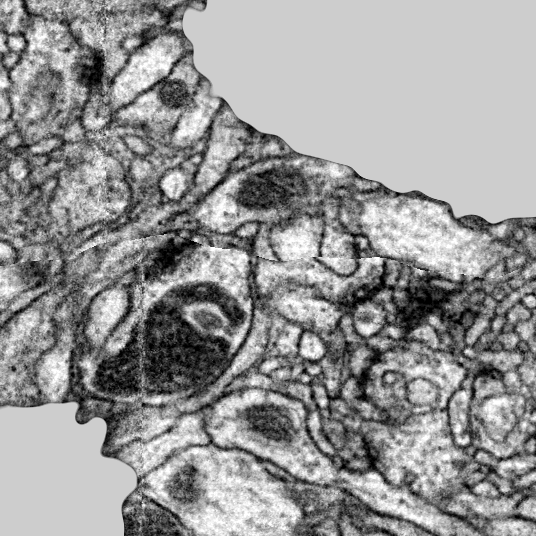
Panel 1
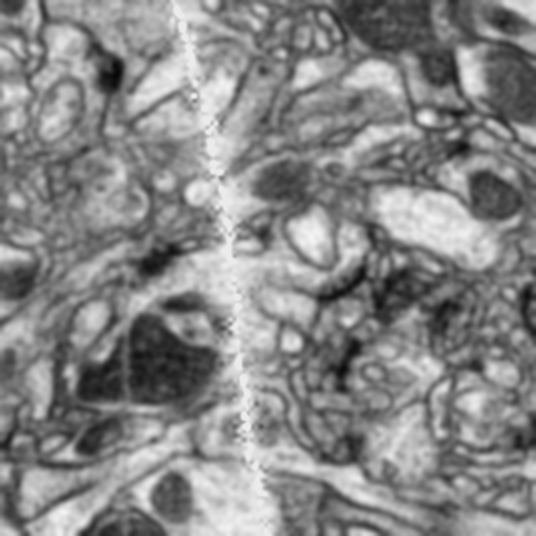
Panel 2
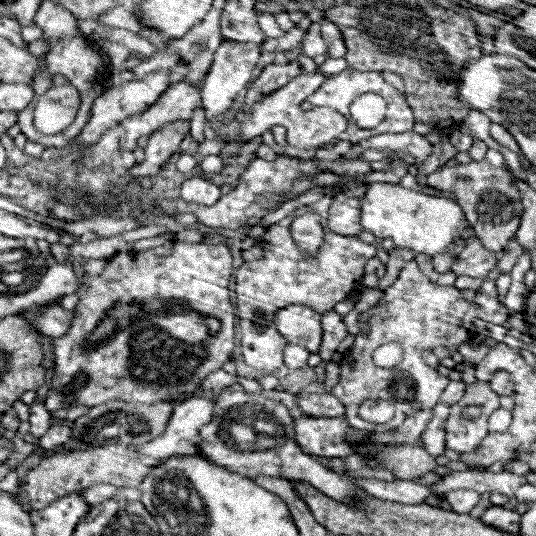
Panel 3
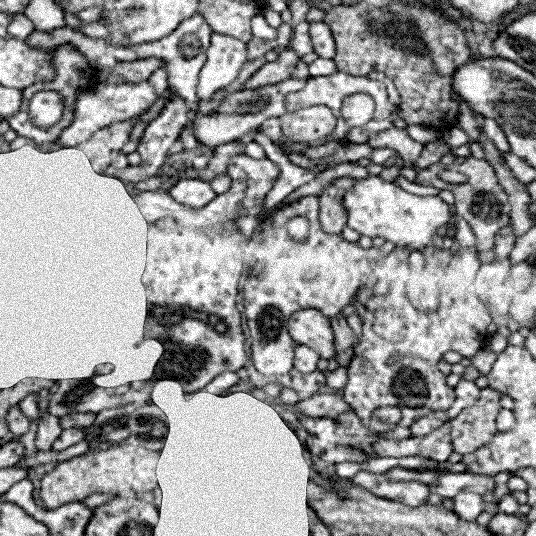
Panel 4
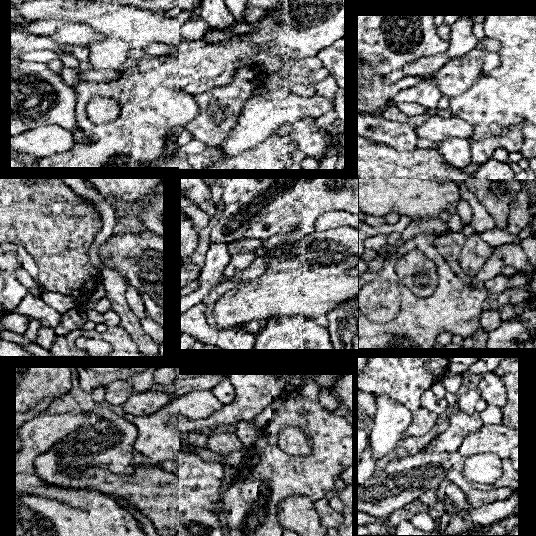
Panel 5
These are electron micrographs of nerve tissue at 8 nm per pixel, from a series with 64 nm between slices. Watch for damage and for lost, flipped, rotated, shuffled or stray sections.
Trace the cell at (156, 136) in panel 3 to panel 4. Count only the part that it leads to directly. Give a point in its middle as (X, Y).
(161, 133)

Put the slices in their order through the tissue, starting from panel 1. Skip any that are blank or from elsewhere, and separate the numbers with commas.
1, 2, 3, 4, 5

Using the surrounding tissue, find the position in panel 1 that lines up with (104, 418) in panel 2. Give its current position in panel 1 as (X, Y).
(120, 408)

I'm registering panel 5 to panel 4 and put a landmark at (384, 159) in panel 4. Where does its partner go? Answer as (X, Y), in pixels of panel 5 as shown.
(22, 326)

